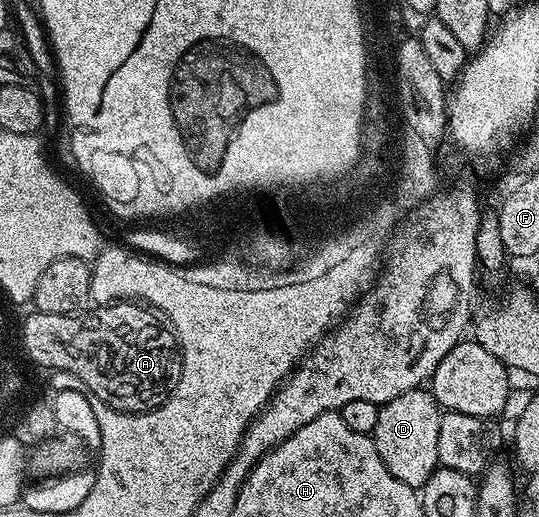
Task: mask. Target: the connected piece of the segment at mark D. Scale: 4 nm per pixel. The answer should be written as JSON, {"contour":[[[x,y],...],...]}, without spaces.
{"contour":[[[424,387],[407,390],[407,394],[399,394],[399,398],[391,398],[391,402],[380,405],[379,422],[375,422],[371,435],[375,450],[379,450],[379,458],[383,458],[383,466],[387,466],[399,482],[407,482],[407,486],[420,490],[438,468],[442,411],[432,391]]]}

